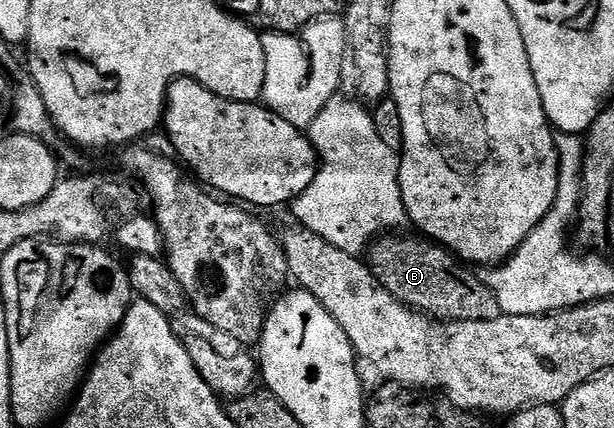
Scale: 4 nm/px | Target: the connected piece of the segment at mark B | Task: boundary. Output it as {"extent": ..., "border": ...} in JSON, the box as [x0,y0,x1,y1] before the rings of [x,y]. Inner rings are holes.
{"extent":[368,234,502,322],"border":[[[383,234],[368,249],[370,272],[378,279],[380,286],[392,294],[392,298],[407,304],[416,312],[424,312],[443,322],[491,320],[502,316],[502,307],[500,302],[496,302],[496,294],[484,286],[481,275],[473,276],[469,267],[463,266],[437,243],[398,235],[402,234]]]}

